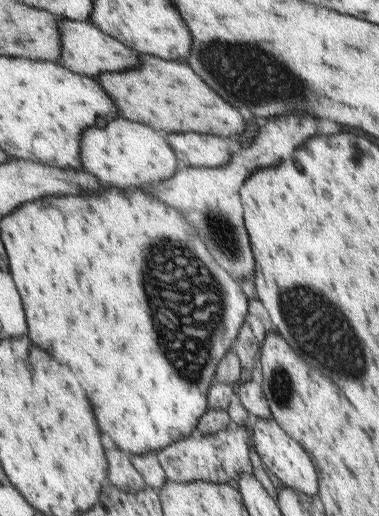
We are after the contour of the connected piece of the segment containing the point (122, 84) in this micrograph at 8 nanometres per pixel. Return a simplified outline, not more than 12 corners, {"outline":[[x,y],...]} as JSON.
{"outline":[[139,54],[95,81],[117,116],[227,139],[237,109],[181,62]]}

